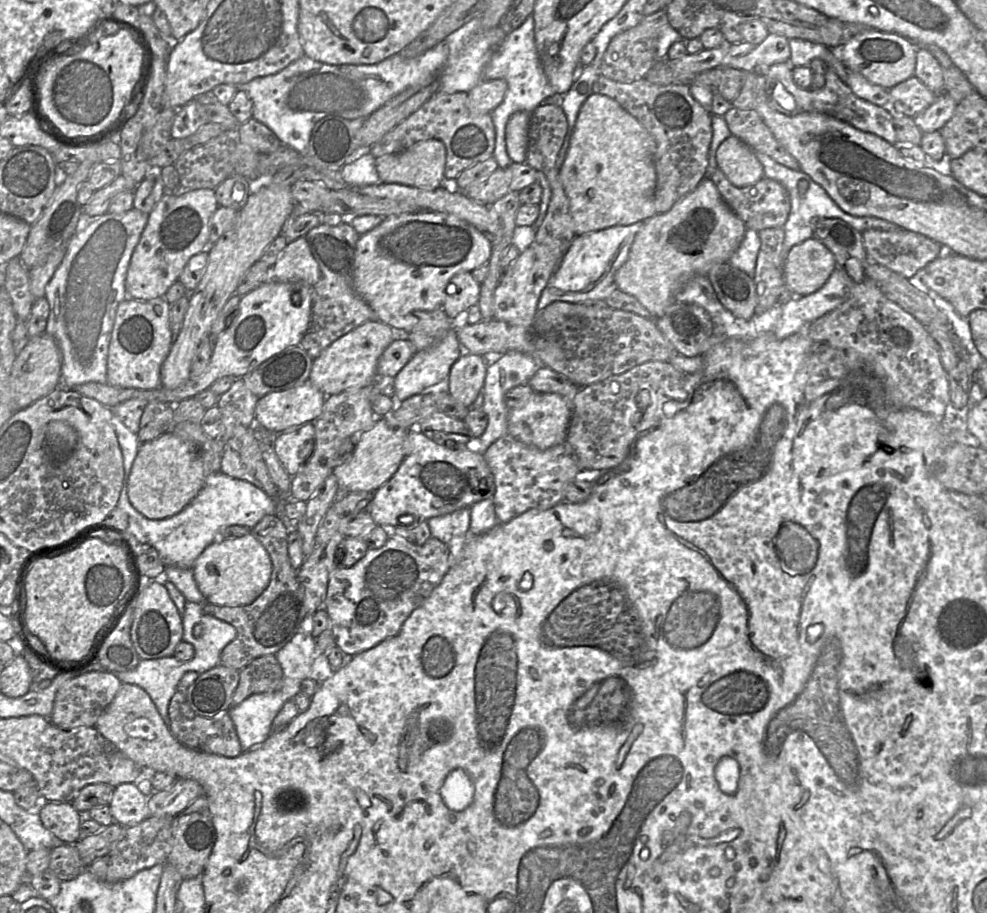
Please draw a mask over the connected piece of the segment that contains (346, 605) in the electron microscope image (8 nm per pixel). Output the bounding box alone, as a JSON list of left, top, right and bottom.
[324,534,450,656]

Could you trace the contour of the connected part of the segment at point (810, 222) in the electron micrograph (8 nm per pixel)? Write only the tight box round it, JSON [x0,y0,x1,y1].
[755,152,903,261]

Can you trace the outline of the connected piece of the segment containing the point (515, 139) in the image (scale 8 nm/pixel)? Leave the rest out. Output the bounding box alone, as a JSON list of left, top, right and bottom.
[506,112,531,162]

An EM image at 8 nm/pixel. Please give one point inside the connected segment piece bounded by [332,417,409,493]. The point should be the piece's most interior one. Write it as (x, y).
(380, 450)

